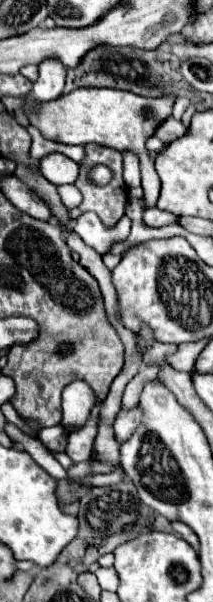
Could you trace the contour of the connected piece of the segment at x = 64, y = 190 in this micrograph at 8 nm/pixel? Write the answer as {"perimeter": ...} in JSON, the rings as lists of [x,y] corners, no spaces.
{"perimeter":[[[61,185],[61,187],[57,187],[57,193],[61,197],[61,203],[67,209],[73,209],[73,207],[81,205],[81,193],[79,193],[77,187],[73,187],[73,185]]]}

